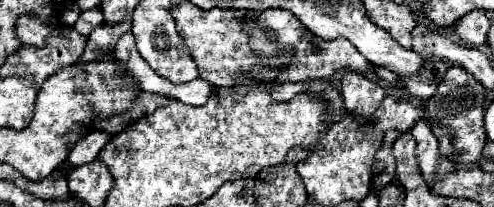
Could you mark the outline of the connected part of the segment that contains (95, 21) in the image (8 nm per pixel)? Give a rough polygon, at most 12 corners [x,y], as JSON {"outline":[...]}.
{"outline":[[79,17],[73,25],[79,35],[89,37],[103,23],[101,17]]}

